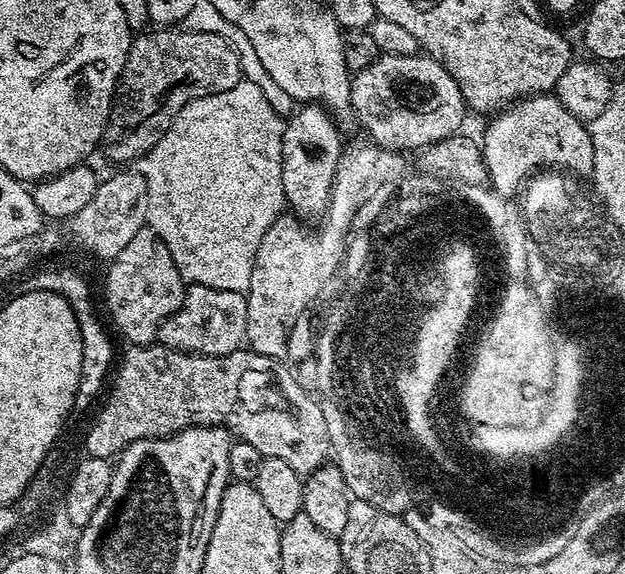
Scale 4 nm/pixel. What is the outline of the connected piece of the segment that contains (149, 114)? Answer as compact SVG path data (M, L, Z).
M146 29L133 36L130 52L122 66L122 75L112 95L110 119L106 123L106 131L102 135L101 150L114 165L130 165L141 160L164 137L164 133L172 125L176 113L184 109L192 101L200 97L208 97L222 93L243 80L239 55L226 38L219 34L186 31L183 29Z

